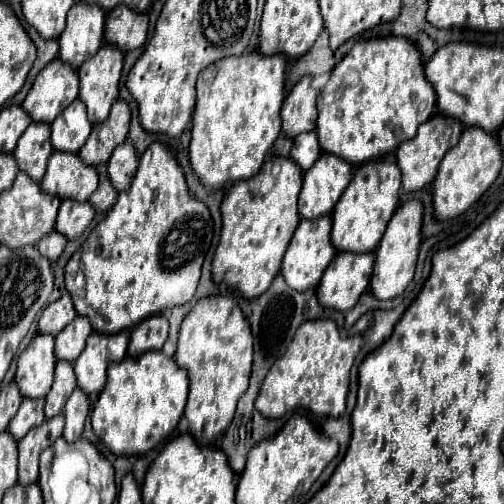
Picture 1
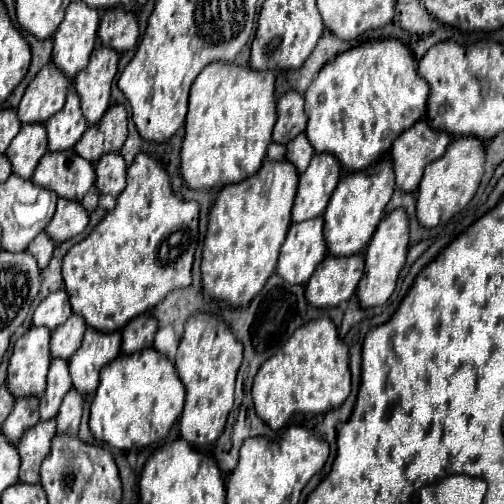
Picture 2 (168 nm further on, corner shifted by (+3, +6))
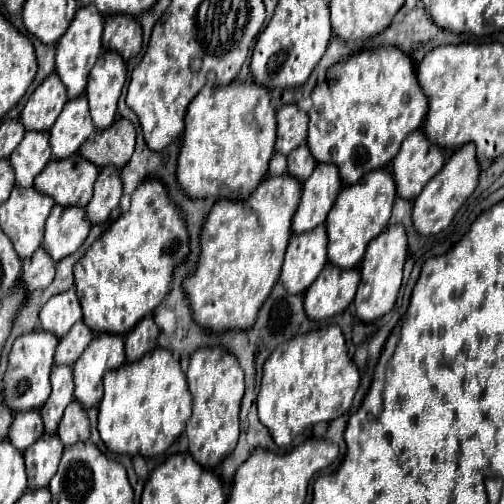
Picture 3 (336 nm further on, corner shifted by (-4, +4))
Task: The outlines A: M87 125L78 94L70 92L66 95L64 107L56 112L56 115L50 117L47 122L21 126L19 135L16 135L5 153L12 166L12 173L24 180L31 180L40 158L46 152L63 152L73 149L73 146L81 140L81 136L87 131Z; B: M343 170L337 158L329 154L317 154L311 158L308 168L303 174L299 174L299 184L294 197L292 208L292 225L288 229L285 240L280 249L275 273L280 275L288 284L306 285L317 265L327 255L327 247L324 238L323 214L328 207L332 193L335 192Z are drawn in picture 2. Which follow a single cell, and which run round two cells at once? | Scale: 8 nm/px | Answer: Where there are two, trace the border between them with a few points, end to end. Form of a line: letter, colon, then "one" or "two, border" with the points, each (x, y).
A: two, border (44, 123), (46, 137), (48, 150)
B: two, border (322, 217), (318, 215), (293, 223)

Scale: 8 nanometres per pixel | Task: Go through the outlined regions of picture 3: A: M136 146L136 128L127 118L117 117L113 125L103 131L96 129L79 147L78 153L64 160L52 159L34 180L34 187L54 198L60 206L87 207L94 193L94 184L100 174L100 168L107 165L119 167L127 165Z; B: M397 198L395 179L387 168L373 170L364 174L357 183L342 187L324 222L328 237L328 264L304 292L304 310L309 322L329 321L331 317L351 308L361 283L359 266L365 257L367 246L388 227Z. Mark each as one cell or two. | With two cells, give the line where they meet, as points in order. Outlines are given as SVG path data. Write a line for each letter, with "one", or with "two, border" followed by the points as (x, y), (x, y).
A: two, border (78, 153), (91, 161), (99, 169)
B: two, border (328, 263), (333, 263), (340, 268), (358, 268)

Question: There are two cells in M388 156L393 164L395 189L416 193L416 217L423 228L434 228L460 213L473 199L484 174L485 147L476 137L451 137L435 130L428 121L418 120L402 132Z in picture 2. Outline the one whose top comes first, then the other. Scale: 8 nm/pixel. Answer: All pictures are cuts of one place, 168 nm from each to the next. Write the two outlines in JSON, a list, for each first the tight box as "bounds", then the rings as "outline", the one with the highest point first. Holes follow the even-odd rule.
[{"bounds":[388,118,453,193],"outline":[[[424,118],[418,120],[408,131],[402,132],[392,143],[388,153],[395,174],[395,189],[404,193],[416,193],[420,181],[423,180],[425,168],[447,152],[451,140],[453,137],[449,136],[448,132],[435,130],[431,125],[428,125],[428,121]]]},{"bounds":[416,136,485,228],"outline":[[[459,136],[453,137],[451,144],[447,148],[447,152],[444,153],[438,160],[428,164],[423,174],[423,180],[420,181],[419,188],[417,188],[416,195],[416,217],[419,224],[423,228],[434,228],[440,225],[440,223],[447,222],[456,213],[460,213],[464,207],[466,207],[473,199],[474,194],[478,190],[479,184],[481,184],[482,175],[484,174],[485,163],[485,147],[481,143],[481,140],[476,137]]]}]

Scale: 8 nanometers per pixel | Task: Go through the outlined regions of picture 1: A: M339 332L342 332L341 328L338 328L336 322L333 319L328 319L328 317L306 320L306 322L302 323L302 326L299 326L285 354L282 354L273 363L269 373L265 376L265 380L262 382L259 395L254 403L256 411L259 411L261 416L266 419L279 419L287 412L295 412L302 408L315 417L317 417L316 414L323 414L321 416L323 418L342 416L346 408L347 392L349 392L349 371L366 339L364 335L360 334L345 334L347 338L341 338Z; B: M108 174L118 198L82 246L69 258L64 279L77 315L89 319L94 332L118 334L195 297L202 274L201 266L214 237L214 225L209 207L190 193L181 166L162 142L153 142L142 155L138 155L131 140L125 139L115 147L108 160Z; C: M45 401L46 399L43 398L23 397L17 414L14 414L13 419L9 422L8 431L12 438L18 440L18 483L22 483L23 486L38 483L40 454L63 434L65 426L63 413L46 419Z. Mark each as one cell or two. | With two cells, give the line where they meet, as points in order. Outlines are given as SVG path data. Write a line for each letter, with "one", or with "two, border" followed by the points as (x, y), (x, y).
A: one
B: two, border (140, 155), (138, 166), (128, 188), (118, 193)
C: two, border (46, 419), (31, 428), (18, 441)

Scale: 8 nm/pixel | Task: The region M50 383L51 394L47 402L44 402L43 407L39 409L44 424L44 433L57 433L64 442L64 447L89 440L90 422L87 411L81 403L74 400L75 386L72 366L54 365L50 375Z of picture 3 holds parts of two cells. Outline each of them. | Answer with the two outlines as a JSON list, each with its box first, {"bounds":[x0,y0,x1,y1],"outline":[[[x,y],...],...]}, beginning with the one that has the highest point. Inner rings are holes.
[{"bounds":[39,365,74,433],"outline":[[[54,365],[50,383],[51,394],[39,409],[44,424],[44,433],[57,433],[59,422],[69,403],[74,400],[74,376],[72,366]]]},{"bounds":[57,400,90,447],"outline":[[[77,400],[67,405],[57,430],[59,438],[64,442],[64,447],[89,440],[90,422],[87,416],[85,407]]]}]

